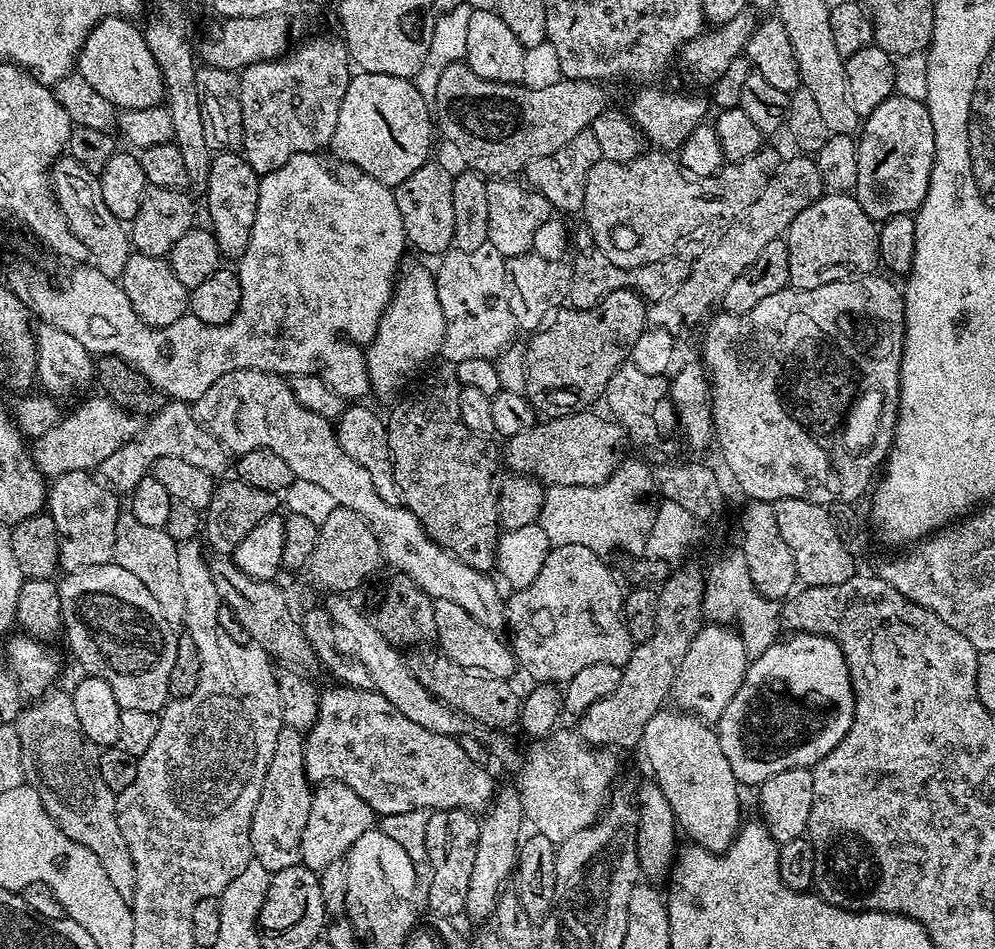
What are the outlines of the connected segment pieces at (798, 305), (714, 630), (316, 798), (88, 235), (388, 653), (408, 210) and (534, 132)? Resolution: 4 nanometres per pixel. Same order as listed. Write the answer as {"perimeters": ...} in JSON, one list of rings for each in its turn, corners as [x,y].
{"perimeters":[[[[873,274],[856,276],[852,280],[842,282],[830,282],[814,290],[789,286],[778,294],[770,294],[770,298],[762,298],[762,302],[754,306],[754,310],[746,310],[742,314],[721,311],[720,316],[713,315],[707,321],[709,324],[704,332],[702,363],[712,390],[714,440],[717,445],[720,443],[724,464],[736,475],[736,484],[748,495],[746,497],[749,501],[775,502],[782,498],[802,498],[825,506],[831,506],[833,503],[855,505],[858,501],[856,499],[864,491],[865,493],[869,491],[878,469],[888,459],[888,452],[892,448],[892,439],[896,433],[896,415],[900,409],[900,367],[904,353],[904,297],[901,289],[895,288],[891,282],[893,283],[887,275]]],[[[705,623],[690,642],[686,658],[682,658],[682,666],[678,666],[671,695],[674,700],[676,696],[675,703],[683,711],[705,722],[719,722],[726,706],[730,706],[730,698],[738,694],[749,663],[746,646],[742,646],[742,638],[735,627],[723,628],[720,624]]],[[[337,780],[323,781],[313,791],[310,818],[306,818],[306,830],[302,830],[300,863],[319,874],[335,860],[347,857],[348,852],[377,823],[378,817],[371,806],[365,802],[350,786]]],[[[65,154],[56,161],[51,173],[54,181],[56,201],[70,226],[70,230],[86,246],[91,263],[102,274],[113,278],[123,277],[126,270],[128,257],[133,255],[134,249],[130,243],[130,232],[127,227],[102,202],[102,186],[99,175],[86,166],[82,166],[77,160]]],[[[332,594],[327,597],[326,611],[332,618],[333,625],[341,633],[348,635],[352,646],[351,653],[366,666],[366,672],[372,678],[372,688],[398,710],[398,714],[410,718],[410,722],[418,722],[418,726],[426,730],[434,730],[434,734],[462,737],[471,736],[477,731],[476,721],[468,719],[462,712],[456,711],[443,700],[439,700],[426,686],[422,686],[419,675],[400,657],[401,649],[388,641],[388,637],[380,631],[371,619],[368,620],[351,604],[349,597],[344,594]]],[[[429,162],[422,165],[410,178],[395,185],[398,214],[402,214],[402,226],[409,245],[428,256],[443,257],[453,247],[454,198],[452,197],[453,173],[448,173],[440,164]]],[[[467,63],[452,64],[442,70],[434,99],[434,120],[438,132],[460,151],[467,167],[485,178],[512,178],[523,173],[530,162],[562,150],[570,138],[579,132],[589,131],[598,118],[610,106],[608,92],[603,83],[595,80],[566,80],[561,78],[554,86],[542,86],[542,90],[528,88],[525,84],[503,84],[478,78]]]]}

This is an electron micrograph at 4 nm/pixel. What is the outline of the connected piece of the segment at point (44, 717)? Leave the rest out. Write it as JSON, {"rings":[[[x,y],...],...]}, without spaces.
{"rings":[[[49,691],[35,702],[29,703],[15,720],[18,730],[18,742],[22,742],[22,770],[24,779],[42,798],[42,806],[46,806],[46,814],[74,842],[86,846],[102,862],[102,870],[106,870],[106,878],[110,878],[118,894],[131,897],[136,887],[136,867],[134,858],[130,858],[130,846],[126,838],[122,838],[122,830],[116,817],[117,793],[102,782],[100,773],[101,749],[97,748],[90,738],[86,738],[86,730],[82,730],[82,722],[78,722],[74,714],[74,702],[67,691]]]}

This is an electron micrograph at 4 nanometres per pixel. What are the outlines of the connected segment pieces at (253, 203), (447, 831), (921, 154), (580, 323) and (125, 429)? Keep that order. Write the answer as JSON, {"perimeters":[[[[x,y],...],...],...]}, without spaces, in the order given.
{"perimeters":[[[[217,151],[208,171],[208,220],[210,231],[216,236],[221,257],[239,261],[250,242],[250,230],[254,226],[254,214],[258,214],[258,190],[260,177],[244,161],[240,152]]],[[[442,808],[429,815],[426,822],[426,850],[434,870],[434,882],[430,882],[426,904],[433,908],[436,916],[456,918],[456,915],[464,912],[479,833],[480,820],[464,808]]],[[[895,94],[886,98],[882,106],[874,106],[872,113],[863,117],[856,149],[858,182],[854,195],[862,210],[877,222],[894,218],[894,214],[915,214],[926,198],[936,161],[934,122],[930,122],[927,103]]],[[[631,288],[606,294],[606,298],[599,300],[593,308],[555,308],[553,312],[546,314],[546,318],[542,318],[540,327],[531,333],[532,341],[527,341],[523,395],[528,397],[528,403],[537,413],[548,418],[571,416],[574,412],[591,409],[592,400],[599,401],[605,395],[611,375],[631,357],[634,342],[638,342],[647,324],[648,304],[639,292],[633,292]]],[[[89,395],[87,397],[89,400],[80,405],[73,416],[65,415],[53,428],[46,430],[46,434],[42,434],[42,438],[31,441],[32,459],[36,461],[36,467],[40,469],[41,476],[55,478],[67,472],[87,472],[99,469],[100,464],[106,462],[106,458],[110,458],[110,454],[114,454],[114,450],[118,450],[126,442],[130,442],[136,435],[138,431],[137,417],[133,416],[131,412],[122,410],[122,406],[115,404],[108,396],[95,395]]]]}

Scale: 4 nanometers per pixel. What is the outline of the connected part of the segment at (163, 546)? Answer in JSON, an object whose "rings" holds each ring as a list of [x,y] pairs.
{"rings":[[[121,515],[116,527],[114,562],[130,570],[130,574],[134,574],[144,583],[146,590],[154,594],[165,616],[169,618],[180,618],[184,614],[182,582],[178,578],[178,566],[176,565],[176,546],[177,541],[172,540],[170,534],[164,529],[142,526],[142,522],[138,522],[132,515]]]}

